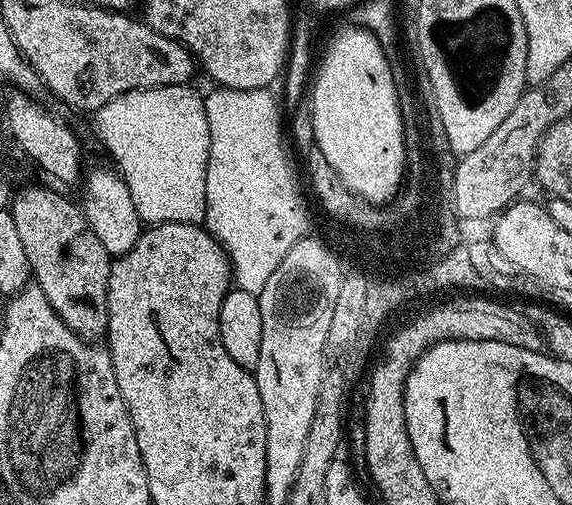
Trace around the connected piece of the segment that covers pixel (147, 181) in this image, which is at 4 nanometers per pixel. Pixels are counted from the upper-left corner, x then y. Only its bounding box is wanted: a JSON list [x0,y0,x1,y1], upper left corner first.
[95,85,210,225]

